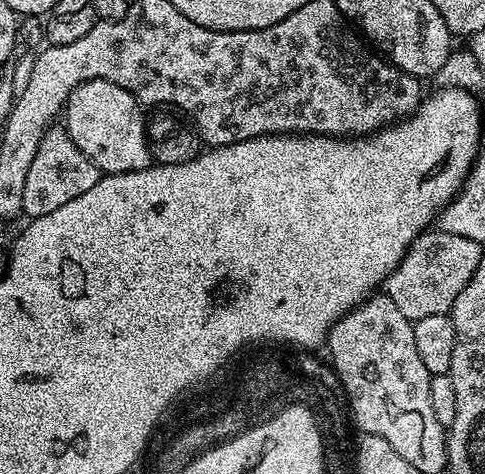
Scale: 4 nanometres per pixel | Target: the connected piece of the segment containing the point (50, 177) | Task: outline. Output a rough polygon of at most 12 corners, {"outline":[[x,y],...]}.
{"outline":[[65,126],[44,133],[24,181],[35,219],[88,193],[98,167]]}

